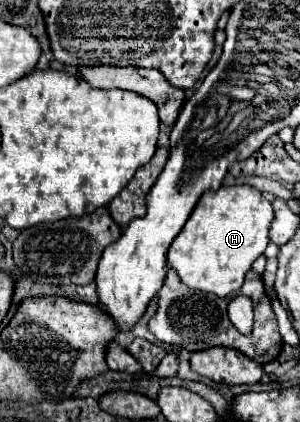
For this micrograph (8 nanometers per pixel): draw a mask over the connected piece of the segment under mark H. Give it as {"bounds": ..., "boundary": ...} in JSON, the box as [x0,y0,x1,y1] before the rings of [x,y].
{"bounds":[168,186,272,298],"boundary":[[[222,186],[216,192],[204,192],[188,222],[174,238],[168,250],[168,264],[180,274],[188,288],[212,292],[220,298],[238,292],[252,262],[266,250],[270,238],[272,204],[266,196],[248,186]]]}

